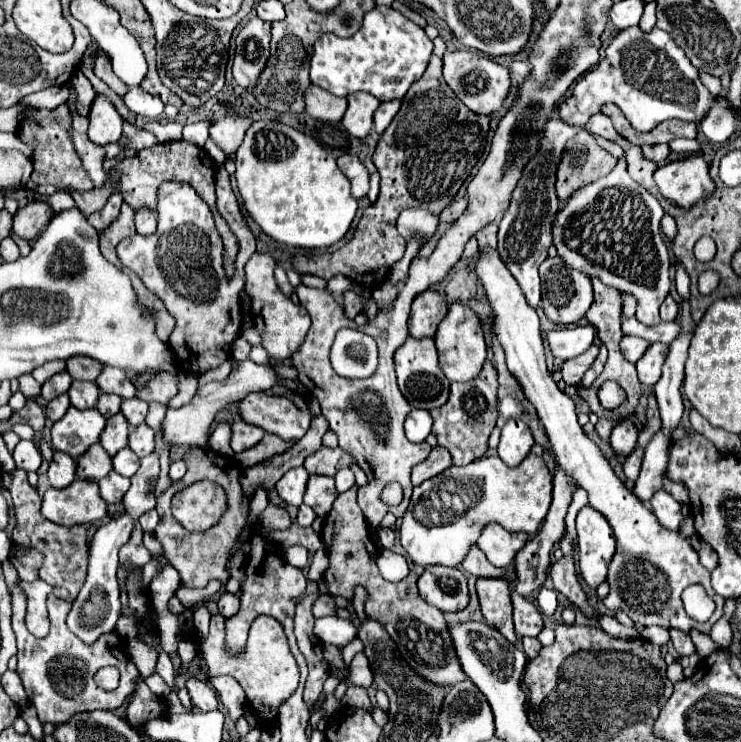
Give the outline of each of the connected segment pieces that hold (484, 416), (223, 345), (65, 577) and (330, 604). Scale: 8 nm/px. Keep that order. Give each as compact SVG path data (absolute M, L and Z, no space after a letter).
M485 361L483 371L479 377L475 377L475 381L469 383L451 383L451 393L445 405L441 405L439 409L431 411L433 417L433 435L437 437L439 445L445 447L451 457L453 457L453 465L467 465L479 457L483 457L487 453L487 439L495 427L497 421L497 369L491 361Z
M225 171L225 179L219 181L221 185L221 195L219 195L219 213L223 215L223 219L229 223L231 231L237 235L239 239L239 255L237 255L237 269L235 269L235 277L227 279L225 277L225 269L223 269L223 243L221 237L215 229L213 223L213 215L209 205L197 195L197 191L189 185L189 183L179 183L179 181L165 181L159 187L159 197L157 197L157 231L153 235L133 235L123 239L117 245L117 255L121 259L121 263L125 267L129 267L131 271L135 271L141 281L163 299L167 311L177 319L177 327L175 331L183 331L183 341L187 343L193 359L191 359L191 371L193 373L205 373L213 367L217 367L219 363L223 363L227 357L231 357L233 351L233 341L239 337L241 333L241 299L239 293L245 287L245 273L243 267L247 263L247 259L255 253L255 237L251 233L251 227L247 225L247 219L241 213L241 207L237 203L237 197L233 195L231 183L229 183L229 175Z
M13 469L9 471L9 475L11 475L9 491L15 503L15 517L17 517L17 525L11 535L13 545L31 547L31 549L35 545L35 549L43 553L43 565L39 569L39 577L53 587L65 587L71 599L75 599L87 577L87 559L89 559L87 527L83 525L61 527L57 523L51 523L41 515L41 497L37 493L37 487L31 487L27 483L27 473L23 469Z
M328 594L321 595L313 605L313 615L317 619L319 617L326 616L328 614L336 614L337 606Z

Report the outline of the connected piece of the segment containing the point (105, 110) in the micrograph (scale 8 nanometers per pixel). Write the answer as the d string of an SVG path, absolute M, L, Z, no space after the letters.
M97 93L91 103L87 135L99 147L117 143L123 135L123 117L119 115L113 101L101 93Z

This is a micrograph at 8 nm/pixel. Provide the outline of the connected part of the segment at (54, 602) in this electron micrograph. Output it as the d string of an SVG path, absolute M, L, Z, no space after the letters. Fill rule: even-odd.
M11 561L3 563L3 573L7 577L7 587L9 587L11 597L13 597L11 625L13 625L13 631L17 637L17 647L19 647L17 673L23 681L23 687L25 687L31 703L35 705L35 709L39 713L39 719L43 723L63 725L73 715L77 715L81 711L97 711L97 709L115 711L115 709L123 707L137 687L139 671L133 665L133 661L127 657L125 643L119 637L119 633L111 631L111 633L103 635L95 645L83 643L79 637L75 637L67 629L67 623L65 623L67 613L71 609L71 601L63 601L63 599L57 599L55 595L51 595L47 599L49 621L51 621L49 637L45 637L45 639L33 637L25 627L27 603L25 603L23 591L17 585L17 569L11 565ZM105 665L113 665L121 671L121 681L119 681L119 687L115 691L105 691L105 689L97 687L93 681L93 675Z

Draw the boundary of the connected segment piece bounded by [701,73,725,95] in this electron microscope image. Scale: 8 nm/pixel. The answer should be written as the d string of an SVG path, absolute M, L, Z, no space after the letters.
M701 73L701 79L703 79L703 85L707 85L707 89L709 89L713 95L725 93L725 91L723 91L723 85L721 85L721 81L719 81L717 77L711 77L711 75Z

